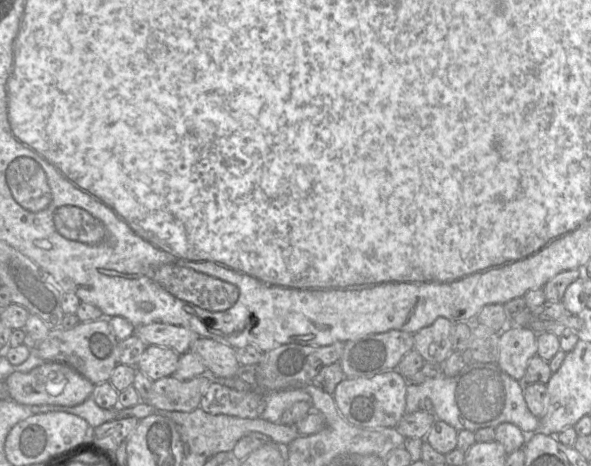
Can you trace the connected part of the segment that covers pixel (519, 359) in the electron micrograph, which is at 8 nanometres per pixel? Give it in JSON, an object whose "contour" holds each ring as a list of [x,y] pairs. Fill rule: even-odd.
{"contour":[[[515,325],[500,332],[497,364],[517,381],[522,381],[529,361],[537,355],[537,335],[529,327]]]}

